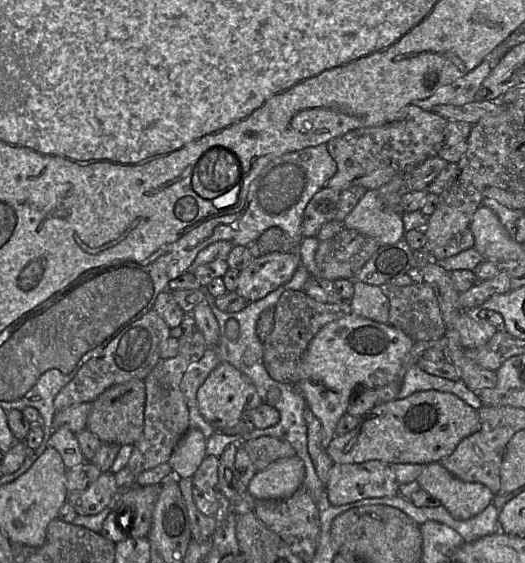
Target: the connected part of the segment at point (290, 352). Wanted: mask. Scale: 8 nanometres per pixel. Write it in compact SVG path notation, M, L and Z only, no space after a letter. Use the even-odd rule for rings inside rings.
M286 290L274 307L274 326L264 341L263 362L269 376L282 383L295 385L298 366L310 341L326 324L350 315L350 301L322 303L309 297L304 291Z

